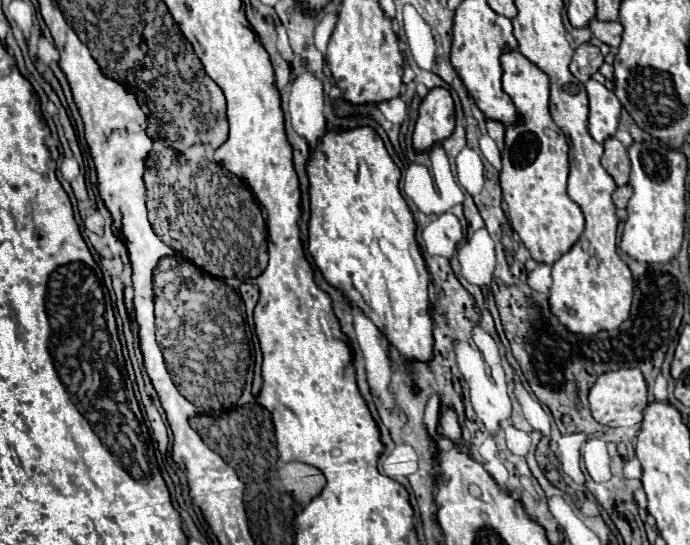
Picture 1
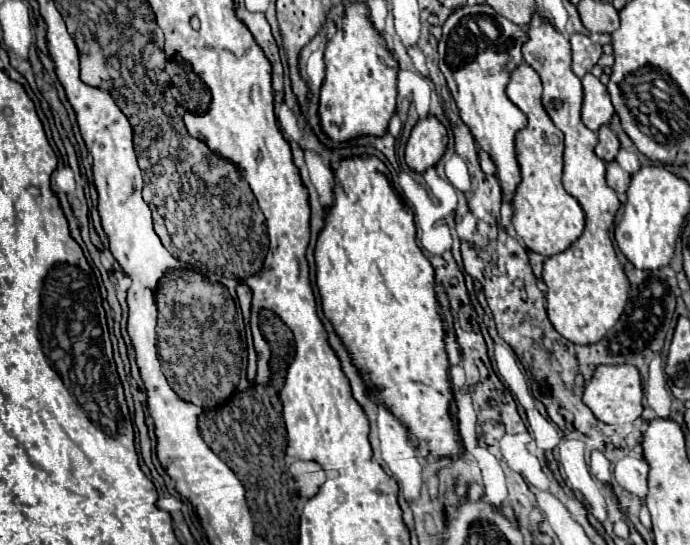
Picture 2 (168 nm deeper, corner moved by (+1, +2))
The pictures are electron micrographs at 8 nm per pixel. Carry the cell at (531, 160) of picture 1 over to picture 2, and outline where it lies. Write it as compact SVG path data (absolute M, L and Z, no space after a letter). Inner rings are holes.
M522 62L510 76L510 82L506 86L508 98L526 114L528 124L516 134L516 158L520 166L522 180L516 186L514 198L512 198L512 228L516 234L524 240L526 248L532 252L538 252L542 256L554 256L564 252L584 230L584 210L578 204L576 198L572 198L564 186L562 186L562 168L564 168L564 134L554 126L554 122L548 118L544 106L542 106L542 82L536 70Z

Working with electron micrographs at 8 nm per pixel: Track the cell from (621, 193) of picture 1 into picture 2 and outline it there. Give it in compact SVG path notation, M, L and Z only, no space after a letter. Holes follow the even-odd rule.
M610 162L610 164L606 164L606 180L608 180L608 186L616 194L622 194L622 192L626 192L626 188L630 184L630 174L624 172L618 166L618 162Z

